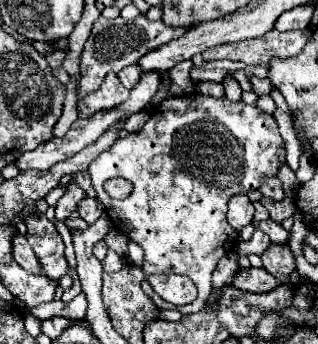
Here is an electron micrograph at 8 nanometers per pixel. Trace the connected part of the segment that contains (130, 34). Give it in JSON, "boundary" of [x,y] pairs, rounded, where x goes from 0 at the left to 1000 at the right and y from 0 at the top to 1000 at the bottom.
{"boundary":[[[440,47],[421,64],[403,64],[390,52],[365,52],[365,58],[340,58],[340,52],[308,52],[289,76],[289,93],[264,128],[264,151],[258,151],[258,186],[252,186],[252,233],[245,233],[245,273],[264,279],[277,267],[296,267],[302,250],[321,244],[327,221],[340,209],[377,209],[390,192],[428,186],[459,151],[472,151],[478,140],[497,140],[503,128],[566,110],[591,93],[591,81],[541,81],[522,76],[516,64],[472,64],[459,47]]]}

